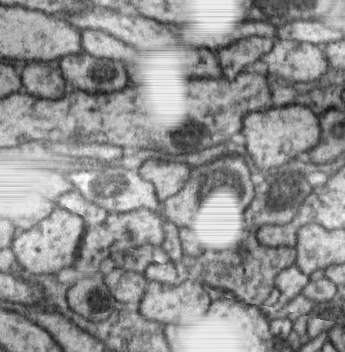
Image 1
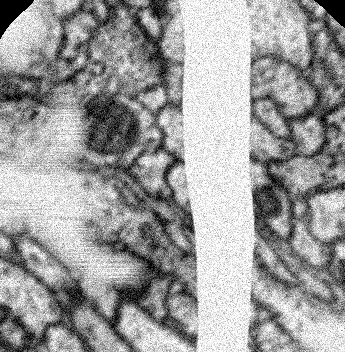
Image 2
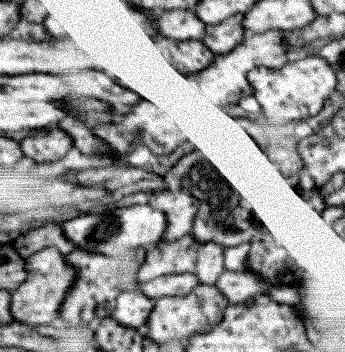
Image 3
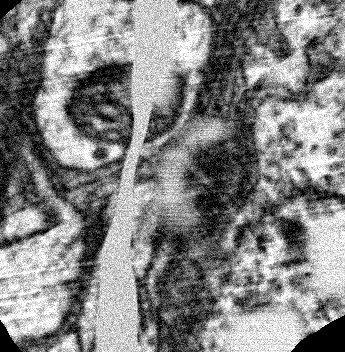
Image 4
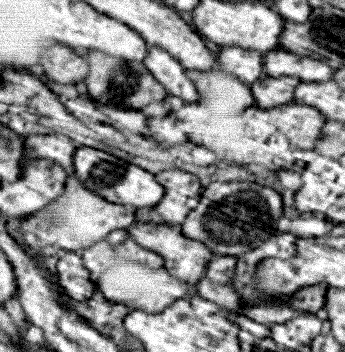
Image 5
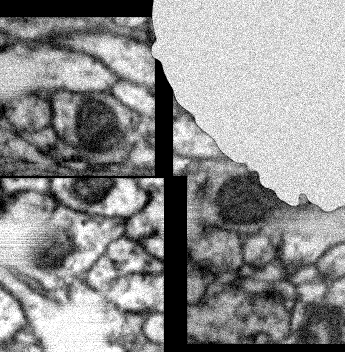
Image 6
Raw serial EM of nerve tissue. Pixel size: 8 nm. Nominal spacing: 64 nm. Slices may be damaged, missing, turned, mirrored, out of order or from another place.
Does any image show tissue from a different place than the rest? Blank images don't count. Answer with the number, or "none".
4

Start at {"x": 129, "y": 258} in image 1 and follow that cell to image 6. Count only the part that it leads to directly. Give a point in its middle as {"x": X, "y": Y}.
{"x": 217, "y": 251}

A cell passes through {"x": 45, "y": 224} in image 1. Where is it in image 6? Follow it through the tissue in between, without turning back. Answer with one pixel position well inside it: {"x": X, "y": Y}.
{"x": 23, "y": 215}

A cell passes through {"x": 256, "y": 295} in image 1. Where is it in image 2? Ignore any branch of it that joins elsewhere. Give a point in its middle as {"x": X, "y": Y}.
{"x": 130, "y": 61}

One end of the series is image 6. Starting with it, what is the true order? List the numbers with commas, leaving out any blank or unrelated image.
6, 5, 3, 2, 1

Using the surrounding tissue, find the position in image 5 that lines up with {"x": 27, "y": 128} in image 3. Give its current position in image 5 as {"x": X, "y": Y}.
{"x": 55, "y": 38}

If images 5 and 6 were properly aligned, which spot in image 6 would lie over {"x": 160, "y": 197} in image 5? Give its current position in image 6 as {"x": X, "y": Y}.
{"x": 152, "y": 201}

